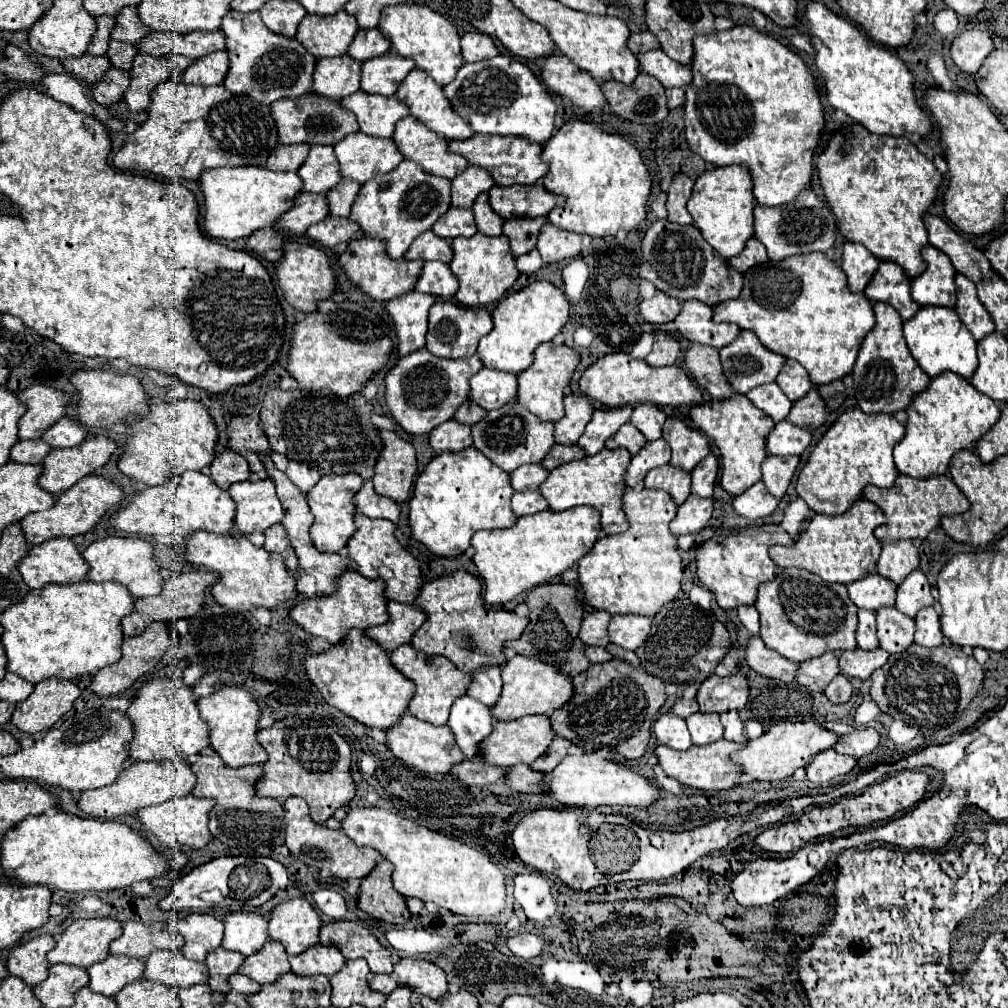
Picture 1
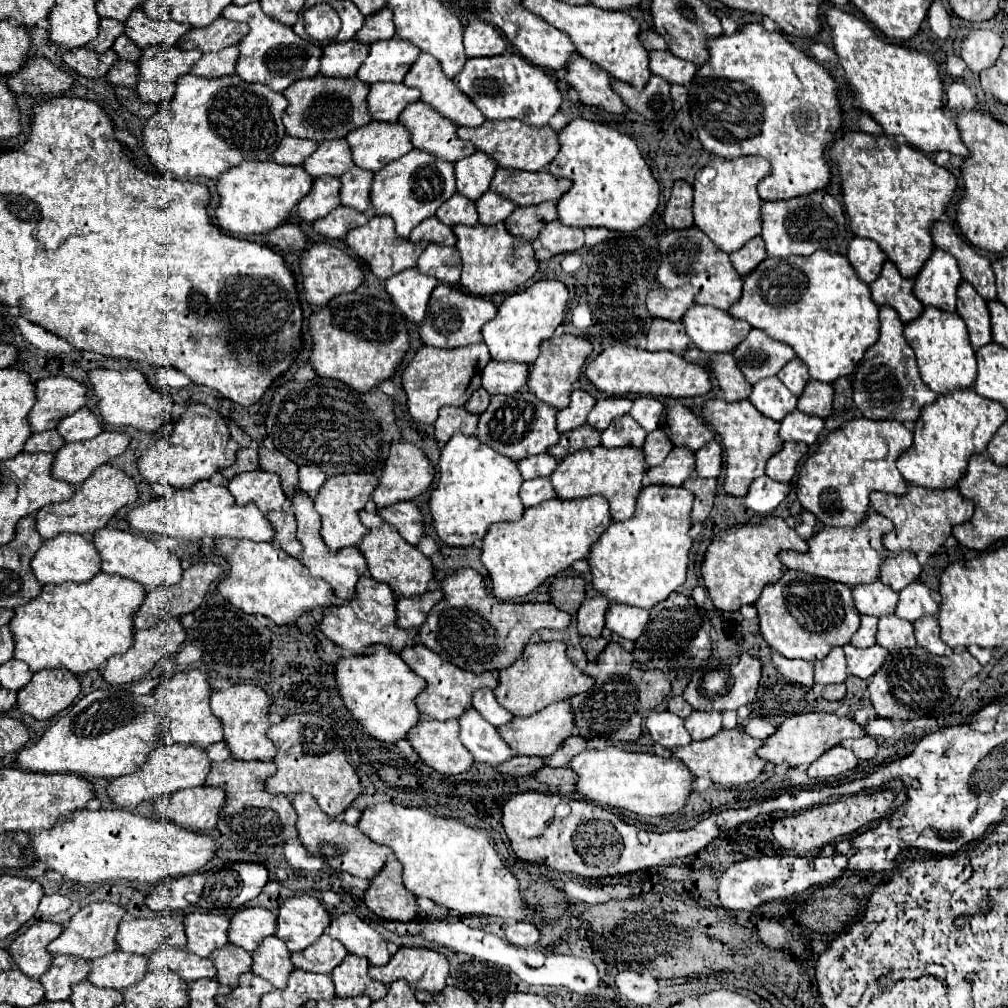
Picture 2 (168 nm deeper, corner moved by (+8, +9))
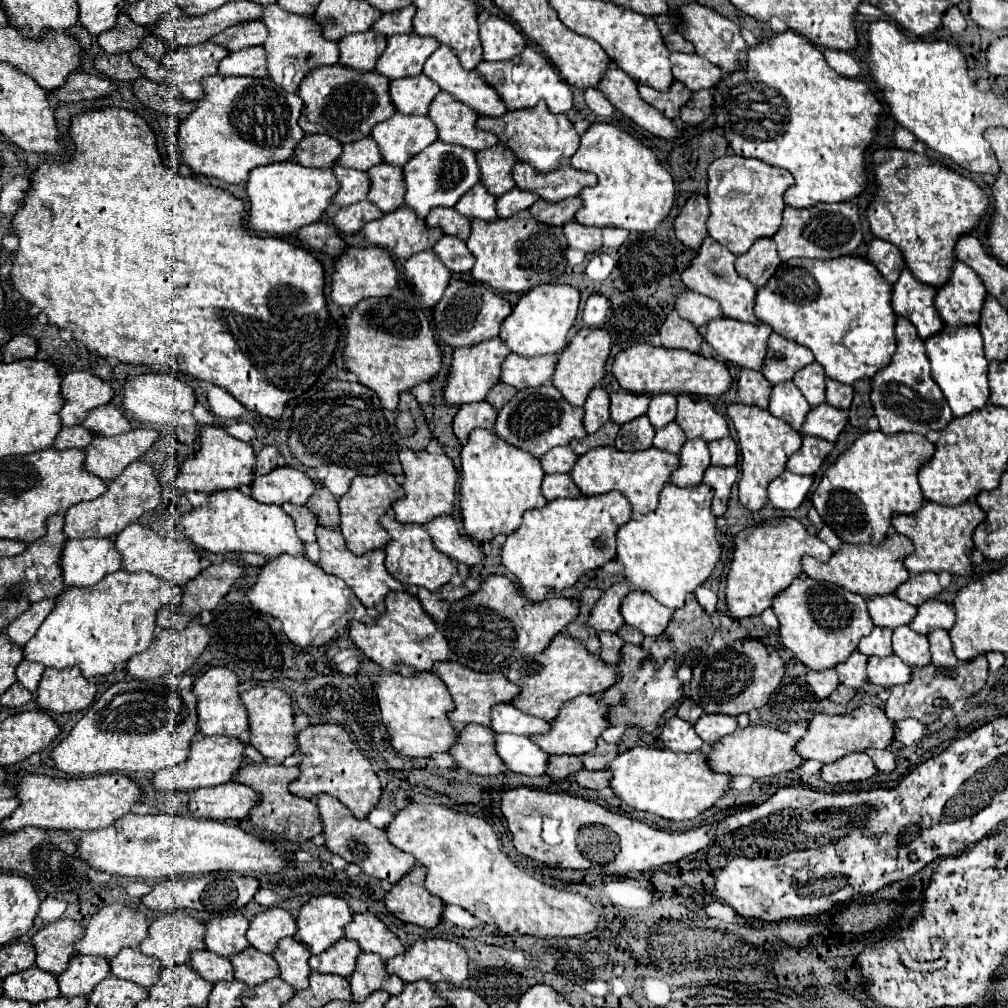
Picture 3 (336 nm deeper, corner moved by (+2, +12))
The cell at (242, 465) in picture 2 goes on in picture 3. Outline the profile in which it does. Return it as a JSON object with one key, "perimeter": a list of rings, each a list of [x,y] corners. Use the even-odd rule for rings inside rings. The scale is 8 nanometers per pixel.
{"perimeter":[[[265,446],[265,448],[257,454],[255,476],[269,474],[271,470],[275,470],[275,468],[279,466],[279,456],[281,456],[281,452],[279,452],[275,446]]]}

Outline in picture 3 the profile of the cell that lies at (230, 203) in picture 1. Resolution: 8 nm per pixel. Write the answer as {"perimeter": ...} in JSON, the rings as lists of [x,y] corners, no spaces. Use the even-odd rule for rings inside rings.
{"perimeter":[[[295,160],[259,166],[251,172],[247,182],[247,196],[251,202],[251,218],[247,220],[247,228],[255,234],[267,236],[293,234],[307,224],[319,222],[325,210],[331,206],[337,190],[339,184],[337,178],[333,178],[331,168],[305,168]]]}

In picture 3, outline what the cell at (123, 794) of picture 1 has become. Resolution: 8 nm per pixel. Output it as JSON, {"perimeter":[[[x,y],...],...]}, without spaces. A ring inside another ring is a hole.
{"perimeter":[[[201,736],[193,740],[191,752],[187,762],[163,768],[157,774],[153,774],[153,786],[159,790],[181,790],[181,792],[193,792],[199,788],[211,788],[225,784],[233,778],[233,772],[237,772],[245,760],[245,744],[239,738],[231,736]]]}

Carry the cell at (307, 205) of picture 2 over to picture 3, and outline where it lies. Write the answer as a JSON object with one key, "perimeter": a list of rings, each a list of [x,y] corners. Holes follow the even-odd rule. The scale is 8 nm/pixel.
{"perimeter":[[[335,166],[333,174],[339,178],[341,188],[333,198],[335,206],[347,206],[347,204],[355,204],[361,200],[367,200],[367,192],[369,192],[369,174],[361,172],[361,170],[351,170],[345,166]]]}

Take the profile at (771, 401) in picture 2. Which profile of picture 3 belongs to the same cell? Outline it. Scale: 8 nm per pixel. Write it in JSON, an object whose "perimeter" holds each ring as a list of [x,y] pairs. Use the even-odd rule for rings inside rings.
{"perimeter":[[[781,382],[773,386],[769,412],[775,418],[785,420],[795,432],[801,432],[801,426],[809,410],[811,410],[809,402],[793,382]]]}

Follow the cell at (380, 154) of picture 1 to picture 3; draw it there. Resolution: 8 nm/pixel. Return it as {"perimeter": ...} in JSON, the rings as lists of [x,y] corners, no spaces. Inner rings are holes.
{"perimeter":[[[401,112],[377,124],[371,136],[379,144],[385,162],[393,166],[405,166],[417,152],[439,138],[437,126],[427,116],[405,116]]]}

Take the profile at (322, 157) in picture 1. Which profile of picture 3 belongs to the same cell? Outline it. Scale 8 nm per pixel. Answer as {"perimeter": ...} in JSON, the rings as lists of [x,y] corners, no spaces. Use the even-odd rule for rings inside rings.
{"perimeter":[[[367,136],[353,144],[345,144],[343,156],[339,158],[337,164],[345,166],[345,168],[355,168],[355,170],[369,170],[381,162],[383,162],[381,150],[377,148],[377,142],[371,136]]]}

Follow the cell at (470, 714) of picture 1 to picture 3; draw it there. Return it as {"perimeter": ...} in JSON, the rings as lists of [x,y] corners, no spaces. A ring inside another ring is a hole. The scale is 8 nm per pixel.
{"perimeter":[[[497,734],[497,752],[505,766],[517,774],[525,776],[545,776],[551,754],[543,752],[527,736]]]}

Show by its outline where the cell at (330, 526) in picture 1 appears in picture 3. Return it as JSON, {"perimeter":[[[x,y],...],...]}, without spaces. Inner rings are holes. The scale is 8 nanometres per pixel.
{"perimeter":[[[377,474],[377,476],[357,476],[351,484],[351,490],[339,498],[341,508],[341,532],[347,540],[347,546],[355,554],[365,554],[371,550],[385,548],[389,542],[389,534],[381,526],[379,518],[393,506],[393,500],[399,500],[405,496],[401,484],[395,482],[393,474]]]}

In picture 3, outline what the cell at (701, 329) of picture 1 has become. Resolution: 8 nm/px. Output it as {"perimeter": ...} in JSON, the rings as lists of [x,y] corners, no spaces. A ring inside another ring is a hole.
{"perimeter":[[[717,318],[707,324],[705,340],[719,356],[739,368],[761,370],[771,328],[767,324],[745,324],[733,318]]]}

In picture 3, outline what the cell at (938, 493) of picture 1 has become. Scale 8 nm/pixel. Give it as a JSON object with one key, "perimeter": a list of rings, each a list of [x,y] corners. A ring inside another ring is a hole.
{"perimeter":[[[975,500],[961,506],[941,506],[935,502],[925,502],[923,508],[913,516],[893,516],[893,528],[915,544],[915,554],[905,560],[905,568],[911,574],[939,574],[945,570],[957,576],[973,576],[973,560],[969,556],[969,552],[973,550],[971,534],[983,520],[985,512]]]}

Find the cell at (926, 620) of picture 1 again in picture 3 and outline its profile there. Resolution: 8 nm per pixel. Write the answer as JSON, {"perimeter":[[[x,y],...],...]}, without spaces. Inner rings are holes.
{"perimeter":[[[945,630],[931,632],[931,634],[929,634],[929,644],[931,644],[933,664],[935,664],[937,668],[947,668],[947,670],[957,668],[959,660],[953,656],[951,640],[949,640],[949,634],[947,634]]]}

